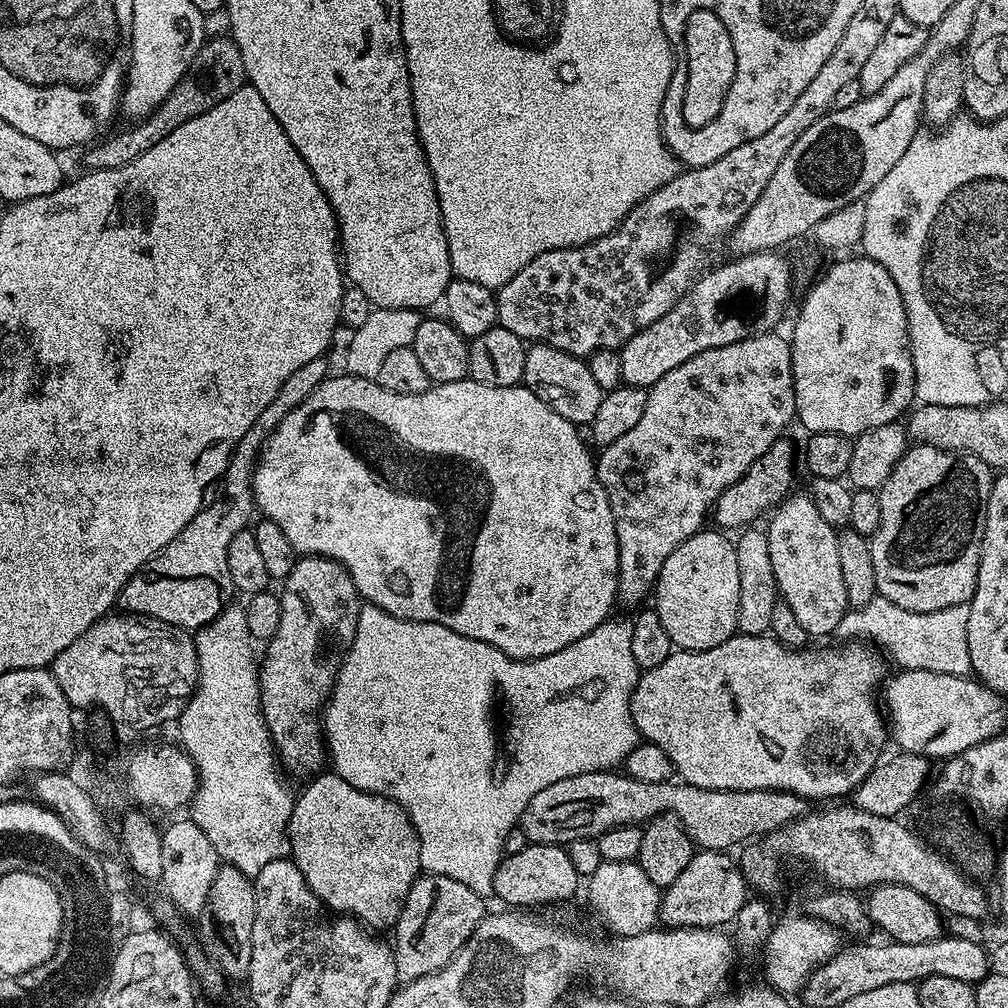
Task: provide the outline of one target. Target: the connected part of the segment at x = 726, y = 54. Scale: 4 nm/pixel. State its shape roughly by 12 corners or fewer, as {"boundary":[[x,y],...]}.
{"boundary":[[713,11],[684,27],[683,117],[718,116],[737,68]]}

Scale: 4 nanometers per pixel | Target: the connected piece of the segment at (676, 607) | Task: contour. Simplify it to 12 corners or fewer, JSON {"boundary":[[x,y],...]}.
{"boundary":[[694,533],[656,579],[654,610],[686,652],[737,635],[738,554]]}

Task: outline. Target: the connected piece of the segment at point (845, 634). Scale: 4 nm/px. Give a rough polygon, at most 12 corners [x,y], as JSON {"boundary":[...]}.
{"boundary":[[878,594],[834,634],[904,670],[972,669],[969,603],[918,612]]}

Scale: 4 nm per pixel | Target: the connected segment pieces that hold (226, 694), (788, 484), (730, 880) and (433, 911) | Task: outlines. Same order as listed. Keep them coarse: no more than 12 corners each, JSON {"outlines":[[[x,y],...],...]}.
{"outlines":[[[243,607],[195,629],[178,721],[190,818],[255,878],[289,855],[294,792]],[[781,438],[716,499],[744,530],[793,491],[798,452]],[[700,850],[663,889],[663,927],[720,928],[750,899],[727,851]],[[421,874],[394,925],[396,979],[434,974],[474,934],[485,897]]]}

